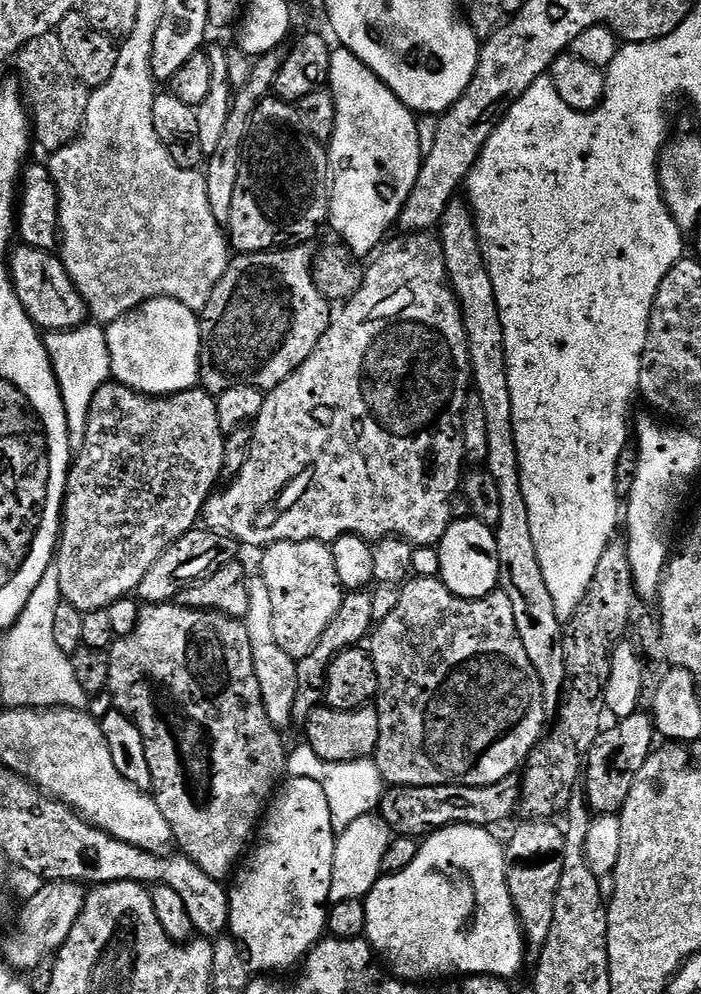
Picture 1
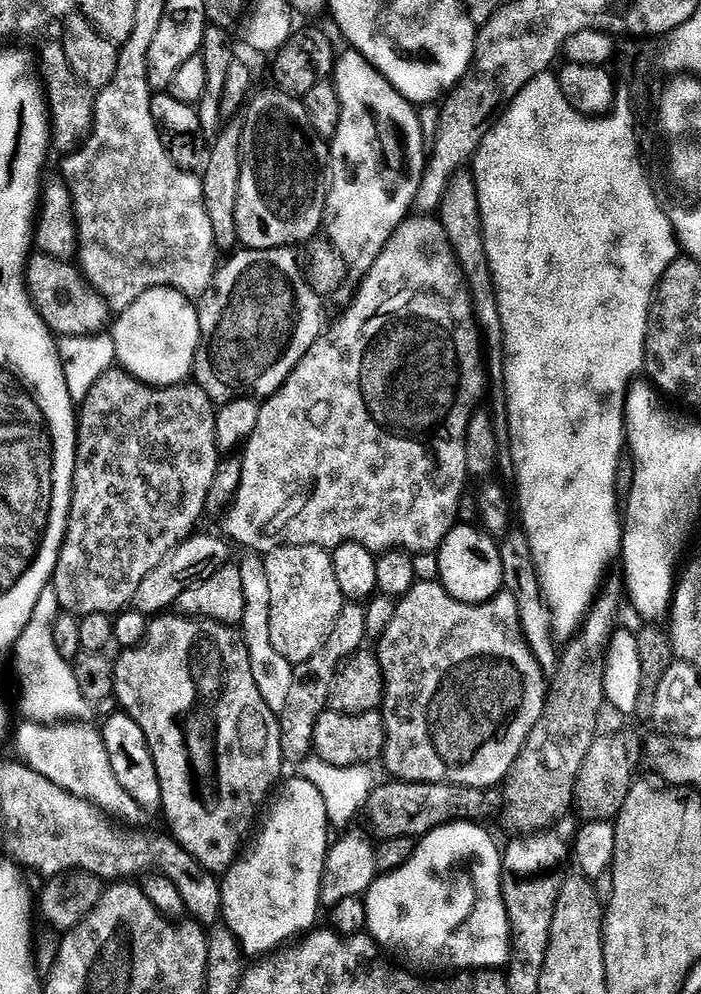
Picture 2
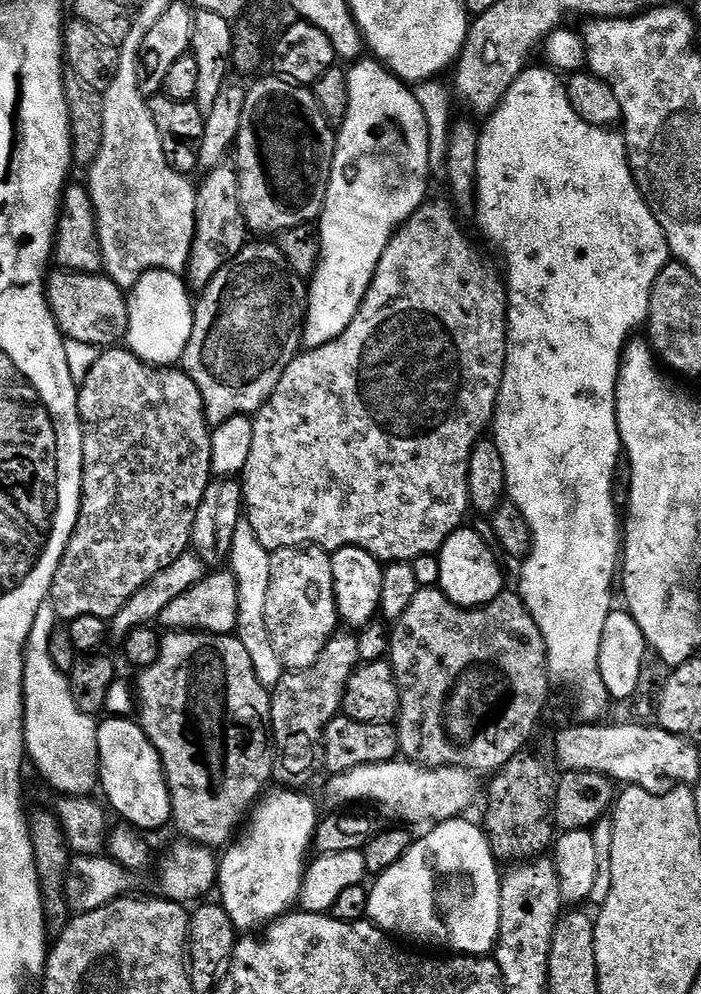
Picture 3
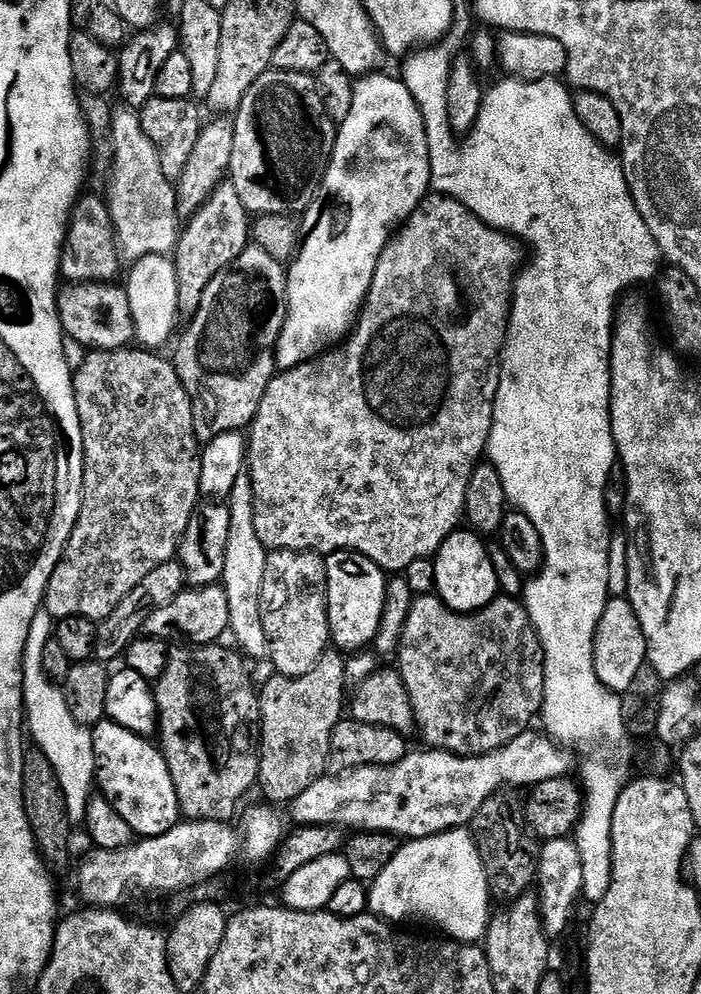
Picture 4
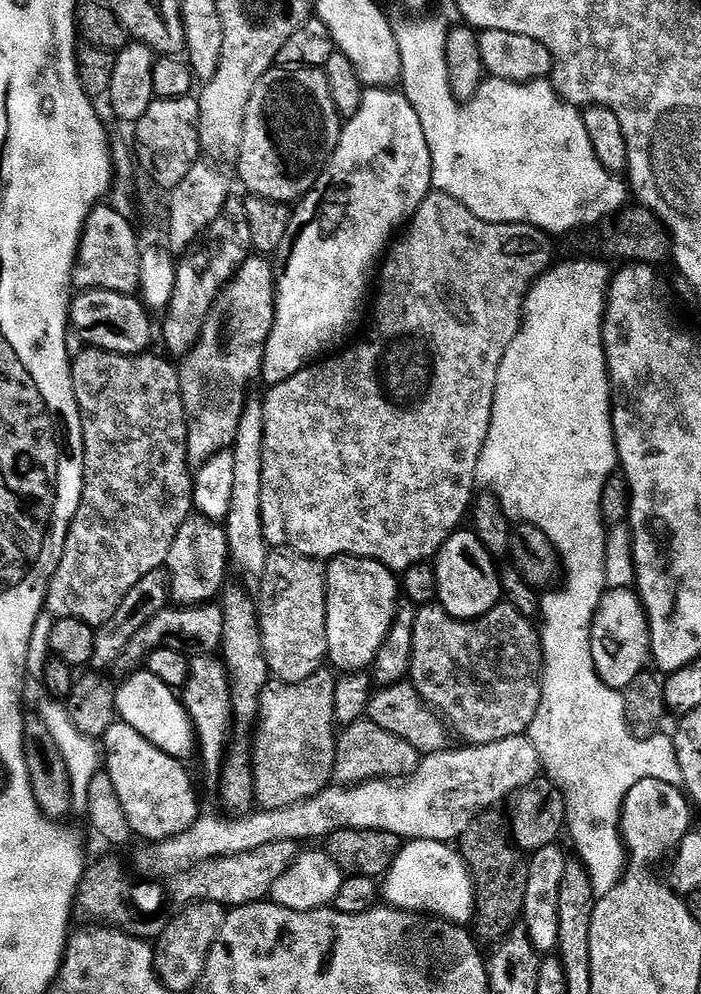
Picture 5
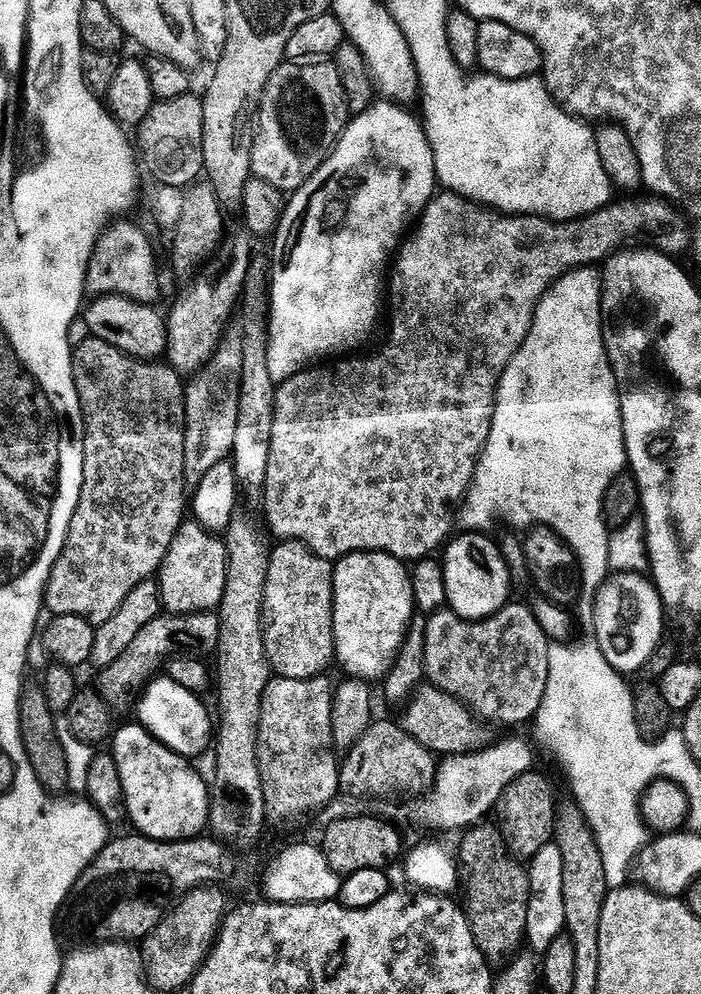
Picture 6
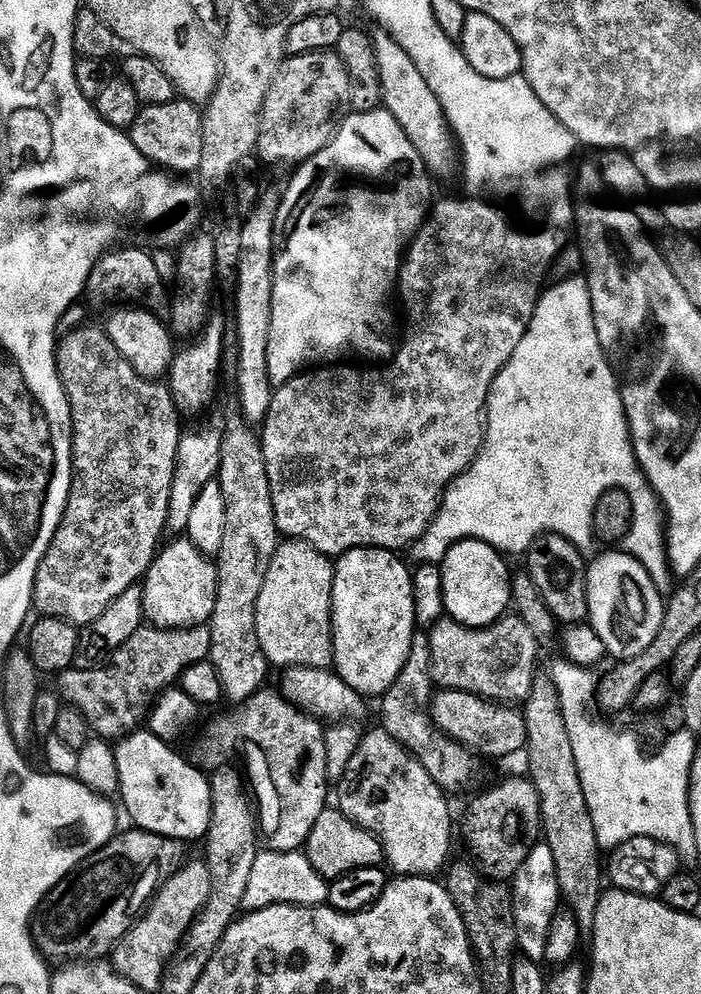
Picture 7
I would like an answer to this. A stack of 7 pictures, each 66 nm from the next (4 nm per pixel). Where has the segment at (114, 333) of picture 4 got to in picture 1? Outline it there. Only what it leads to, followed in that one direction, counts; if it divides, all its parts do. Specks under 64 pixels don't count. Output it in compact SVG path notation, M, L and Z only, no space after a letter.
M29 246L18 248L10 256L12 284L26 314L36 327L53 333L70 331L83 325L90 316L88 303L82 298L78 286L74 286L63 259L55 251Z

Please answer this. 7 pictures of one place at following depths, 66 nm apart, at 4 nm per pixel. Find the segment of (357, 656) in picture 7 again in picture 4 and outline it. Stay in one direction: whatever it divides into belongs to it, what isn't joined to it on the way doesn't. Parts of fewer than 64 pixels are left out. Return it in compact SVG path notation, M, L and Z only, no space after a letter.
M346 551L331 553L325 559L324 573L328 579L328 631L331 643L348 654L367 649L376 639L384 604L388 600L388 580L384 569L360 552Z

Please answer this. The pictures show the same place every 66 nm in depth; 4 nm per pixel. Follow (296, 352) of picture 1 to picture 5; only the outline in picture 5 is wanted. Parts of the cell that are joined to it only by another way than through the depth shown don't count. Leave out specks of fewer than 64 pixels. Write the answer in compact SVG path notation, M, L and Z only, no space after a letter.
M260 254L248 256L232 276L232 280L223 287L218 303L205 322L200 340L192 348L179 365L180 393L184 399L184 409L188 415L188 450L187 463L201 466L208 459L214 458L216 452L225 451L233 443L242 418L246 396L244 391L252 379L261 375L264 367L264 351L266 342L272 333L276 321L276 294L278 276Z

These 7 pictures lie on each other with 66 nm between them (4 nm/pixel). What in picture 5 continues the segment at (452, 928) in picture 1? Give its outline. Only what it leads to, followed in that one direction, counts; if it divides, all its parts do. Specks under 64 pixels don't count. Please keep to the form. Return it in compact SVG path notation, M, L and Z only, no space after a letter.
M407 841L383 877L382 896L391 907L435 910L443 919L461 926L473 919L476 910L476 885L468 864L451 843L442 841Z

